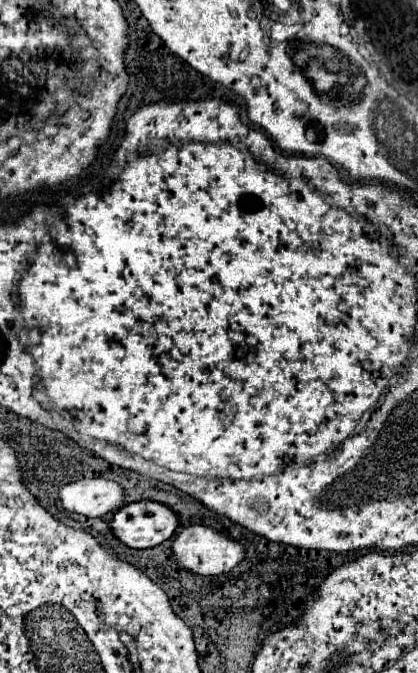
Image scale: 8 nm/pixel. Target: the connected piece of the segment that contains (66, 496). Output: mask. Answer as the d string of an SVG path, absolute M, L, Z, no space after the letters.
M84 478L78 482L70 482L58 494L64 510L88 518L104 516L112 510L118 510L122 504L122 496L124 492L120 484L104 478Z

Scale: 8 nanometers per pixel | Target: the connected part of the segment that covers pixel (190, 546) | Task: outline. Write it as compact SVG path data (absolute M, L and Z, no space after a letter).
M208 526L184 528L174 538L170 550L172 550L172 556L180 568L184 568L192 574L198 574L198 576L218 576L218 574L230 572L244 558L244 548L236 540L232 540L230 536L224 536L222 532L208 528Z

